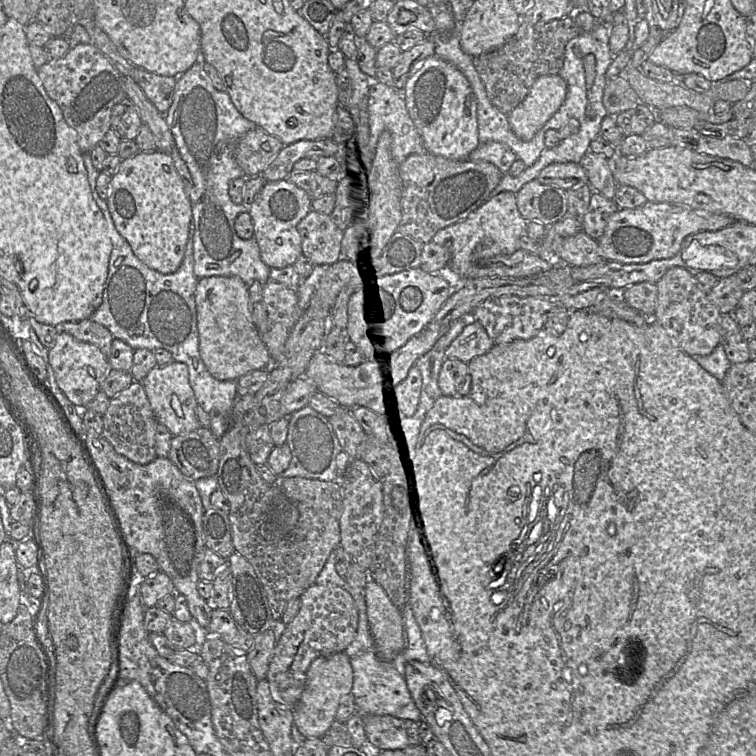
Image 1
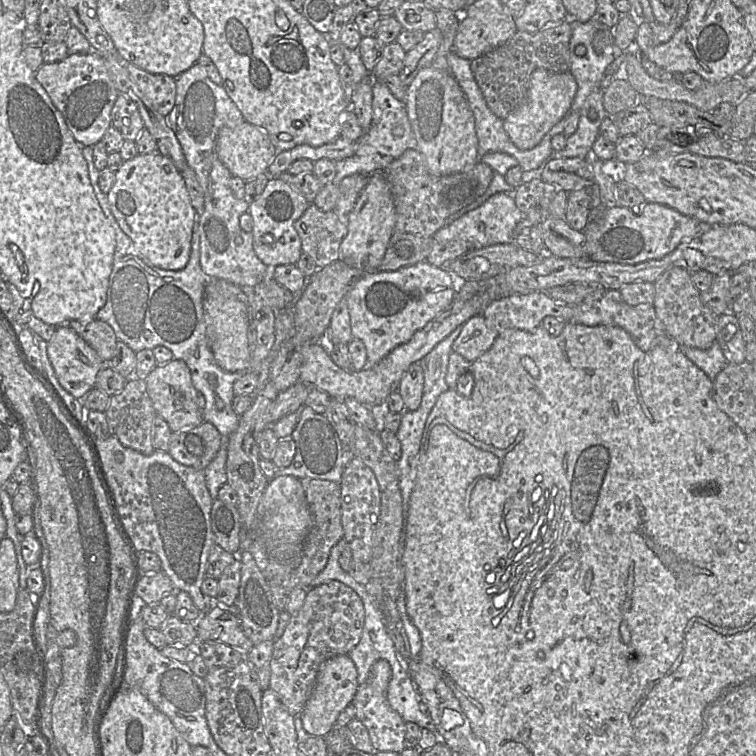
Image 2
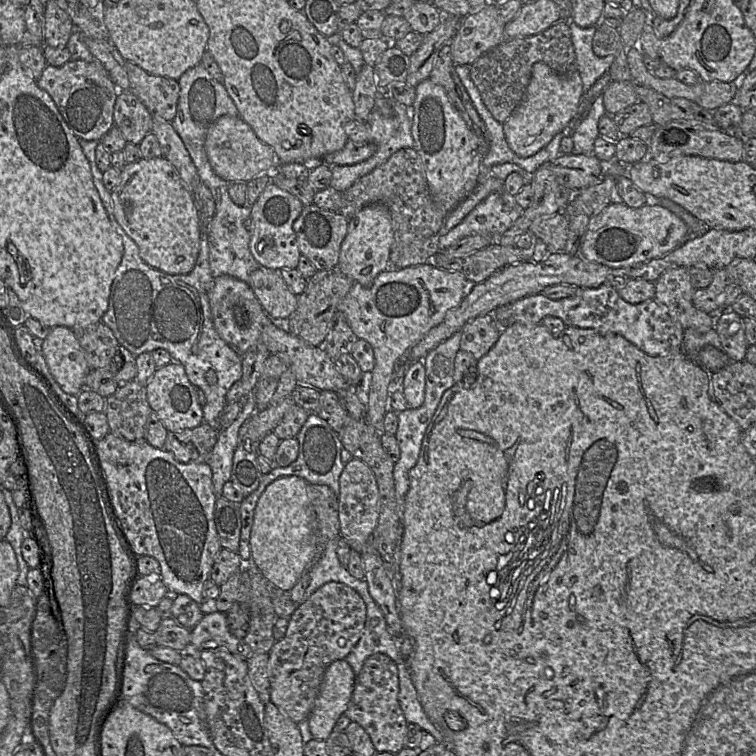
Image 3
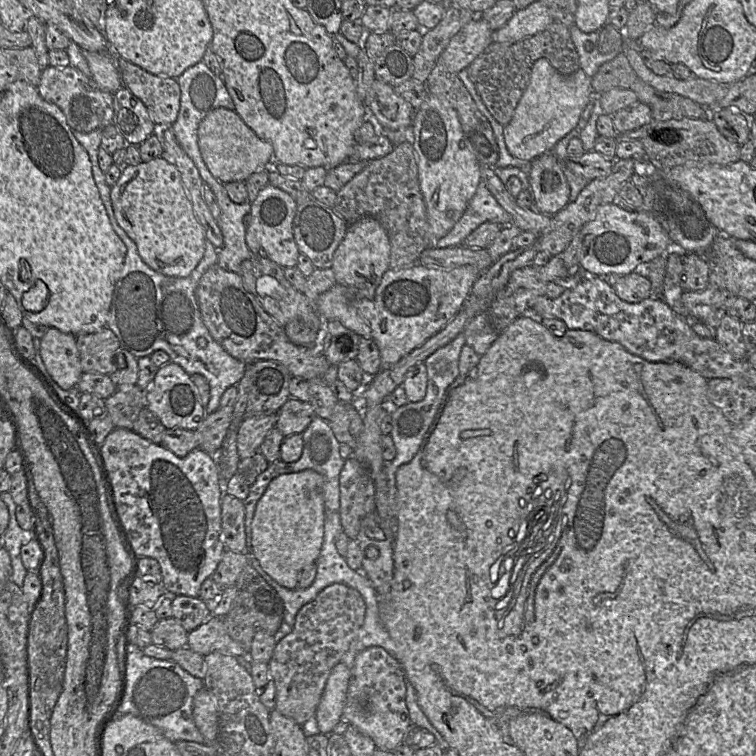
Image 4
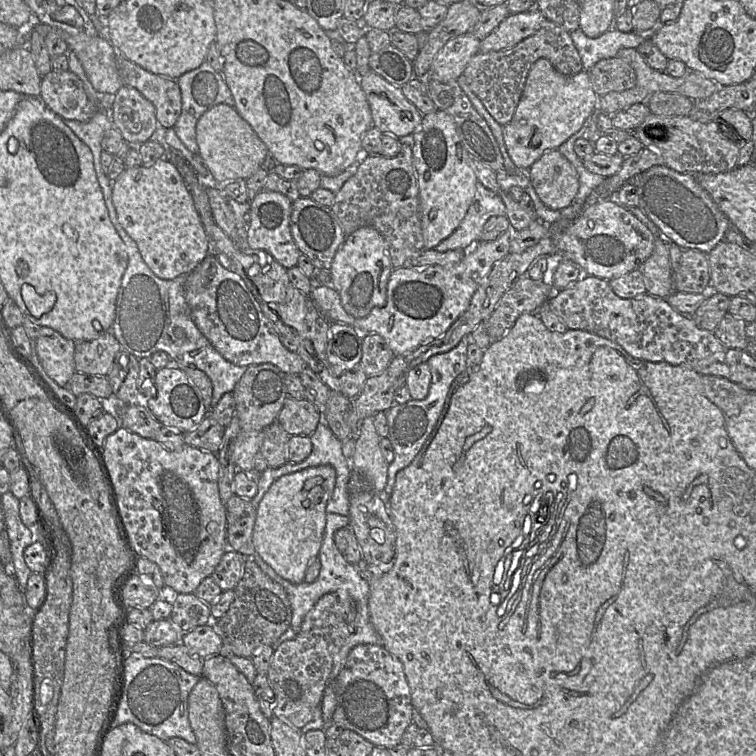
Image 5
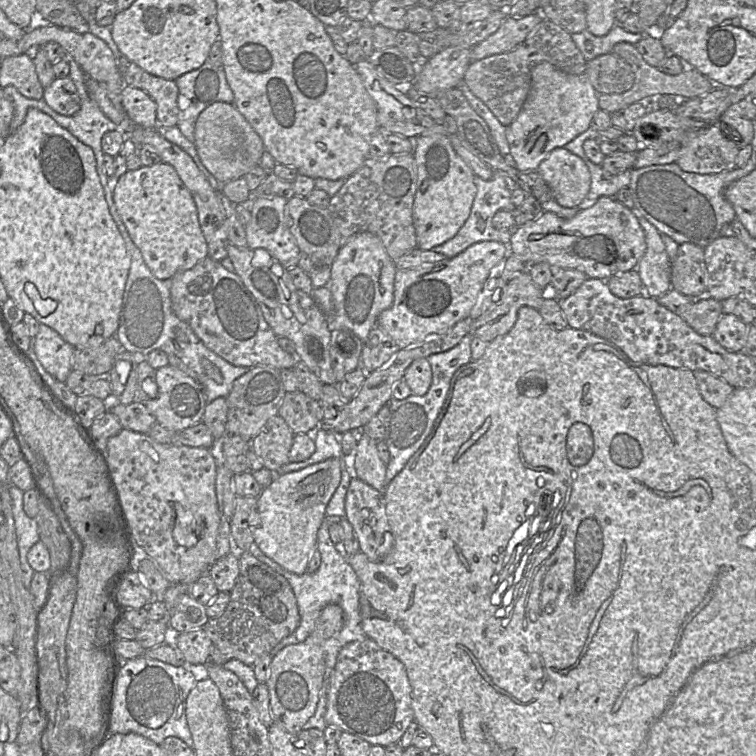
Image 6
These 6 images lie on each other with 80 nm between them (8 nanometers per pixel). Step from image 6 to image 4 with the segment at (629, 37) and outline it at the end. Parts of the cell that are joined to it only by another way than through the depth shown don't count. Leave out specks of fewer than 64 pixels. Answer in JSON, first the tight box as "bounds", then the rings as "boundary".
{"bounds":[569,24,620,78],"boundary":[[[573,24],[569,29],[579,56],[580,68],[590,78],[596,74],[602,64],[613,60],[620,53],[610,52],[604,54],[599,51],[598,41],[601,30],[584,33],[576,24]]]}

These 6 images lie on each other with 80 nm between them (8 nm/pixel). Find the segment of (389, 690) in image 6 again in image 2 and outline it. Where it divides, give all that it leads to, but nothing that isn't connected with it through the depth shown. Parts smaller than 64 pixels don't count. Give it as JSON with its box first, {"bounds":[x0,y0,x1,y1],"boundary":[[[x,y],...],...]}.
{"bounds":[351,659,406,754],"boundary":[[[385,659],[377,660],[372,665],[365,683],[358,686],[351,704],[355,709],[355,718],[366,727],[374,749],[379,752],[388,751],[400,754],[405,749],[406,727],[401,716],[390,706],[387,699],[391,675],[389,663]]]}

